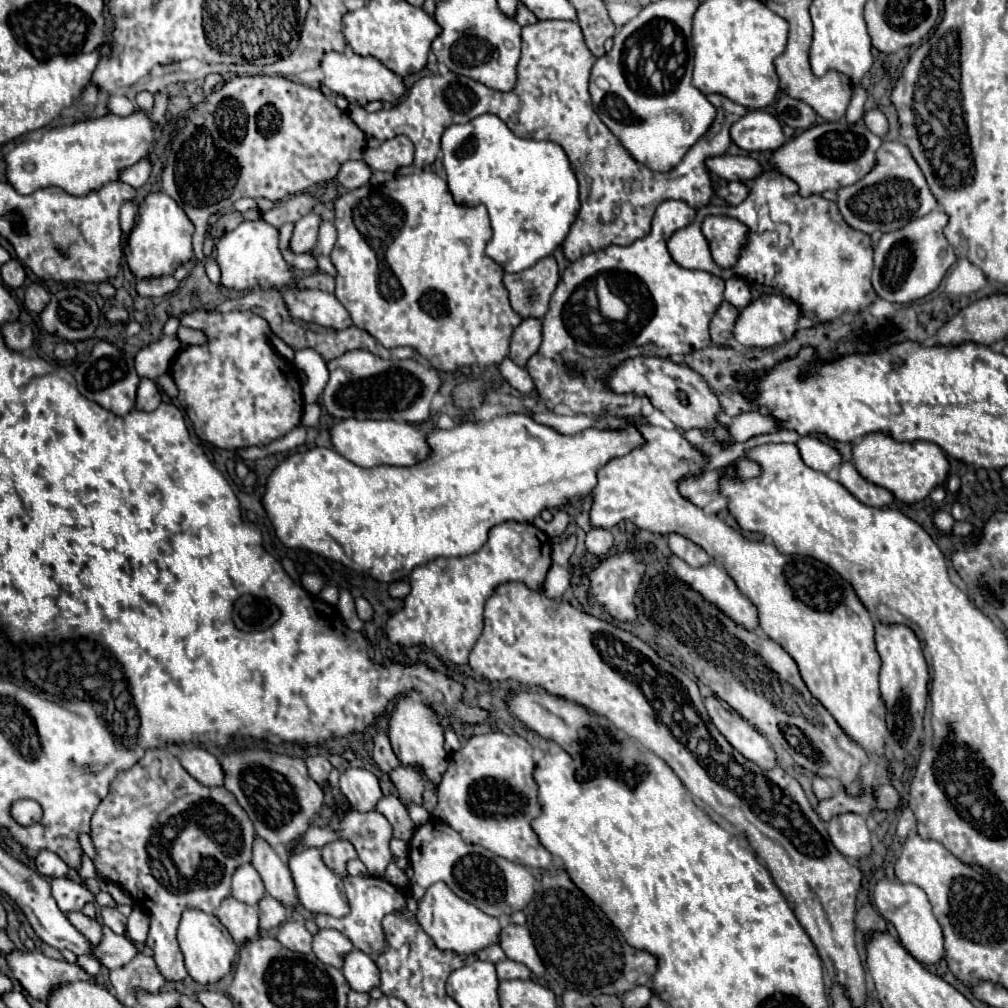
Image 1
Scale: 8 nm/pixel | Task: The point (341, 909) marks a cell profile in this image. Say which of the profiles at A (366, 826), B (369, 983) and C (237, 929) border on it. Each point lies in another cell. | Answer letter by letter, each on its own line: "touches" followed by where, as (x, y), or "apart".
A: touches (304, 849)
B: apart
C: apart

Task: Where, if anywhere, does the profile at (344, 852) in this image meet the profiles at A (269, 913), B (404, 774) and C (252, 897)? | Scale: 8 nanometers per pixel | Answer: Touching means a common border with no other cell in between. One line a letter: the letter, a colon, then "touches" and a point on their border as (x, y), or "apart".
A: apart
B: apart
C: apart

